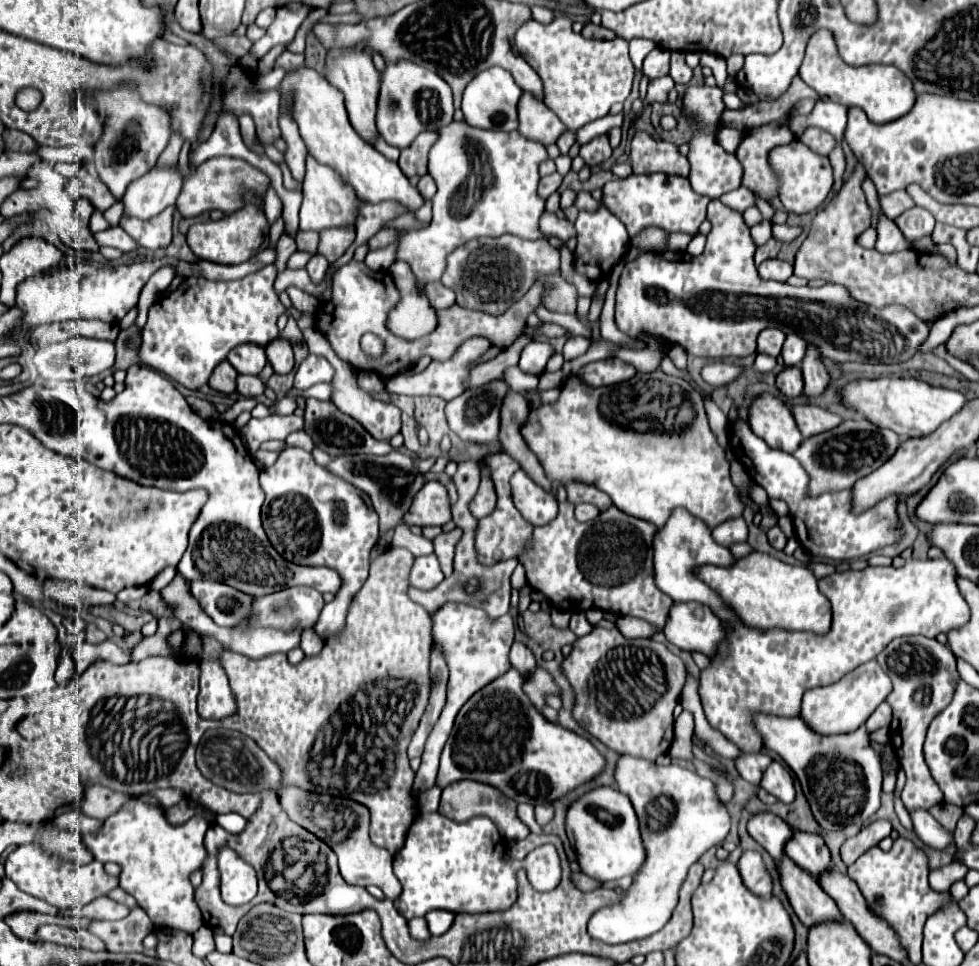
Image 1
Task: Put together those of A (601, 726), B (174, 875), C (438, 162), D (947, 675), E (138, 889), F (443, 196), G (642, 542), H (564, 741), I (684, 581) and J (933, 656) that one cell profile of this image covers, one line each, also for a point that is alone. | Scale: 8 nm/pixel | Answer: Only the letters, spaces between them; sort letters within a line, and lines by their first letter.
A
B E
C F
D J
G
H
I

